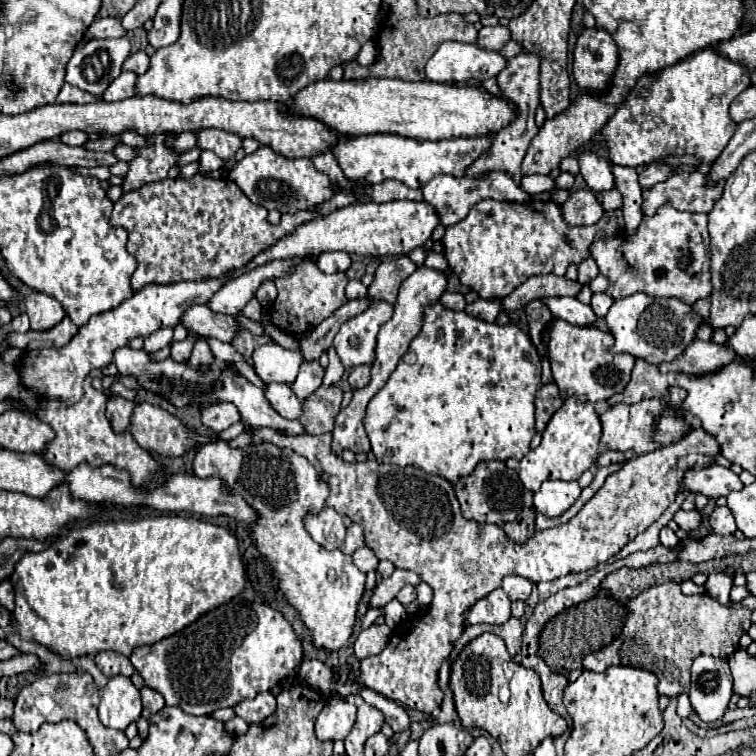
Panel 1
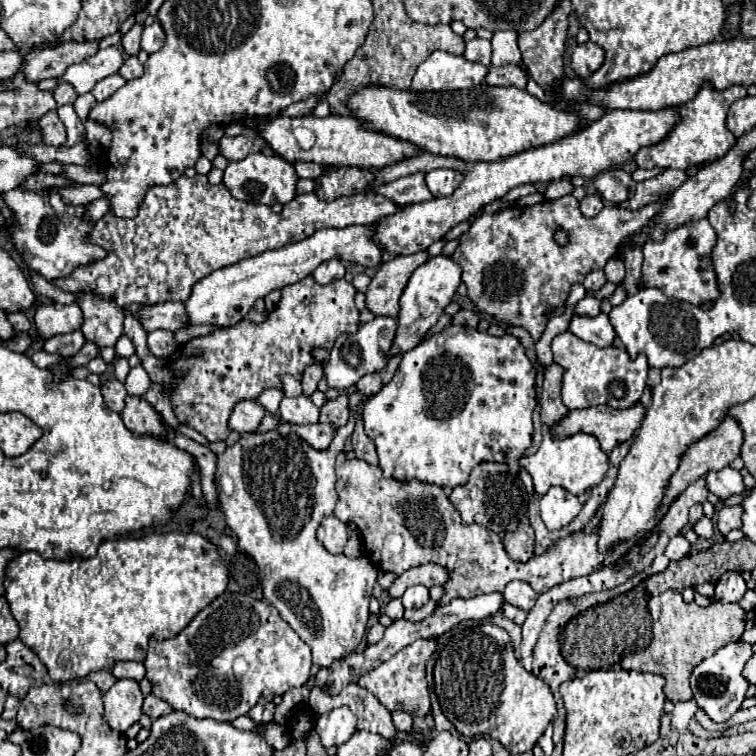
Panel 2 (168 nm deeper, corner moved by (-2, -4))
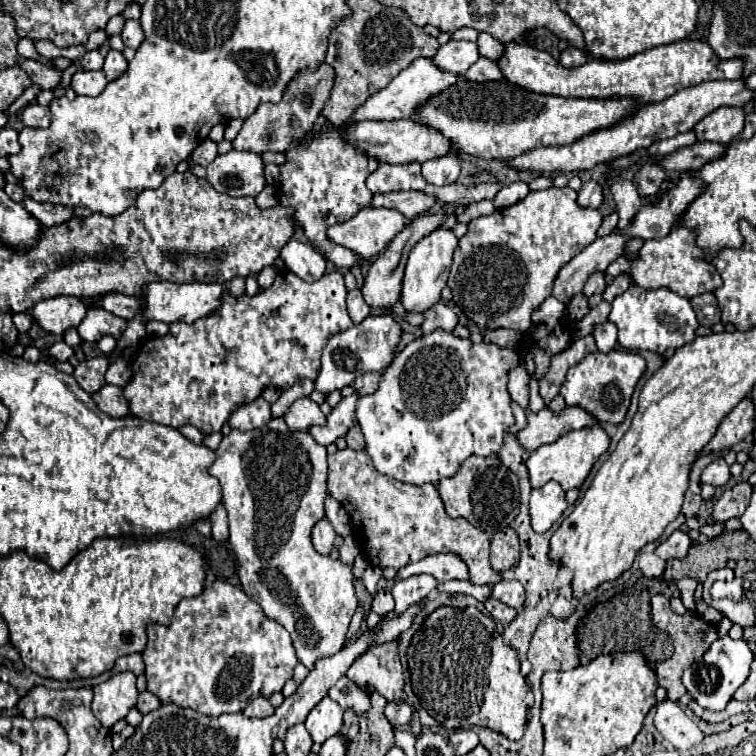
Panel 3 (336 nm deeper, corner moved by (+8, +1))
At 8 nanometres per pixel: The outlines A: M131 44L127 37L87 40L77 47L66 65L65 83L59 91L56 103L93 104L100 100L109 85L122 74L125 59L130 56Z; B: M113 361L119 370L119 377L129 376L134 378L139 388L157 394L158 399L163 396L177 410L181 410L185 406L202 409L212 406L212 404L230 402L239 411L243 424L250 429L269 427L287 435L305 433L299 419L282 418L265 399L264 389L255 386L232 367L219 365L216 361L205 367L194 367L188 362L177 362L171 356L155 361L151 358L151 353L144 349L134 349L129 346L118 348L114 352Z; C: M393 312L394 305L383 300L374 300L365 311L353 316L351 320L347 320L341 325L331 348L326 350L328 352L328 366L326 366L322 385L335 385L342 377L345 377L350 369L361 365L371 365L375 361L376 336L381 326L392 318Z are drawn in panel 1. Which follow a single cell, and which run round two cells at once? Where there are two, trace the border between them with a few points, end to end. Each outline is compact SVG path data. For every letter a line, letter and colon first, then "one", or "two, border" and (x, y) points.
A: two, border (65, 83), (76, 85), (99, 97)
B: one
C: two, border (333, 345), (338, 358), (347, 371)

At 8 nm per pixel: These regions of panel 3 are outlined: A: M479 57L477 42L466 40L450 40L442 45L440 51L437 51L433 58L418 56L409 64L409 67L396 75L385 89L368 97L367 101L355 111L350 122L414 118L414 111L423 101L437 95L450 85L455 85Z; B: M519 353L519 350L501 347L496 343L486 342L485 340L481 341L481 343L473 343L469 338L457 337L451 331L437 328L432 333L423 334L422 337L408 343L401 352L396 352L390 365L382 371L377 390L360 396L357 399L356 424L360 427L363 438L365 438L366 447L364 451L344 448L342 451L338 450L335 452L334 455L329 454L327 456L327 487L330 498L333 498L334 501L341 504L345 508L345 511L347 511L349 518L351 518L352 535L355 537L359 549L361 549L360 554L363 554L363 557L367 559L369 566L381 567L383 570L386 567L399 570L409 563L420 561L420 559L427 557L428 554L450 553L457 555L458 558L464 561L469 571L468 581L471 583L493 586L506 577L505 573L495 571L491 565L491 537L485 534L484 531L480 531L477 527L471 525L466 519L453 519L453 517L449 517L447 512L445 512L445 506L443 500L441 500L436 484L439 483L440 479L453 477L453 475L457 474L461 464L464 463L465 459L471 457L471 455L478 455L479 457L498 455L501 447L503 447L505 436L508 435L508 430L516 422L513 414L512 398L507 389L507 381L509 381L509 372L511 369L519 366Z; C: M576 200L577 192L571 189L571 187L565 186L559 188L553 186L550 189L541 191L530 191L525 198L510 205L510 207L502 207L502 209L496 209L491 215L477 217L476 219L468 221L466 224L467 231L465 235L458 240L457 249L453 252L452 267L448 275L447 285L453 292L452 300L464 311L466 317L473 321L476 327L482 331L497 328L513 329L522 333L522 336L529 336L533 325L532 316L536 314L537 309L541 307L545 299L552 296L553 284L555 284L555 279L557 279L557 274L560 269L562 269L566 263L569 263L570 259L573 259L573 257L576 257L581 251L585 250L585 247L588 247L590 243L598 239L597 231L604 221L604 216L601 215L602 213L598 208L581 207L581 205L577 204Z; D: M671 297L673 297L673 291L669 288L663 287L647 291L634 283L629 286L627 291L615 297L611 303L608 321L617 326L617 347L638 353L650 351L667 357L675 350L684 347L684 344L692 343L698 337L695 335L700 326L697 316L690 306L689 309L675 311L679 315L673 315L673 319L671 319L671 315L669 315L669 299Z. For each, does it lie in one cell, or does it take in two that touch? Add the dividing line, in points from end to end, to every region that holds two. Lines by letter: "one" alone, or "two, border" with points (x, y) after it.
A: two, border (433, 58), (435, 63), (441, 68), (455, 71), (460, 76)
B: two, border (365, 450), (371, 464), (379, 472), (411, 484), (432, 482), (435, 485)
C: one
D: one

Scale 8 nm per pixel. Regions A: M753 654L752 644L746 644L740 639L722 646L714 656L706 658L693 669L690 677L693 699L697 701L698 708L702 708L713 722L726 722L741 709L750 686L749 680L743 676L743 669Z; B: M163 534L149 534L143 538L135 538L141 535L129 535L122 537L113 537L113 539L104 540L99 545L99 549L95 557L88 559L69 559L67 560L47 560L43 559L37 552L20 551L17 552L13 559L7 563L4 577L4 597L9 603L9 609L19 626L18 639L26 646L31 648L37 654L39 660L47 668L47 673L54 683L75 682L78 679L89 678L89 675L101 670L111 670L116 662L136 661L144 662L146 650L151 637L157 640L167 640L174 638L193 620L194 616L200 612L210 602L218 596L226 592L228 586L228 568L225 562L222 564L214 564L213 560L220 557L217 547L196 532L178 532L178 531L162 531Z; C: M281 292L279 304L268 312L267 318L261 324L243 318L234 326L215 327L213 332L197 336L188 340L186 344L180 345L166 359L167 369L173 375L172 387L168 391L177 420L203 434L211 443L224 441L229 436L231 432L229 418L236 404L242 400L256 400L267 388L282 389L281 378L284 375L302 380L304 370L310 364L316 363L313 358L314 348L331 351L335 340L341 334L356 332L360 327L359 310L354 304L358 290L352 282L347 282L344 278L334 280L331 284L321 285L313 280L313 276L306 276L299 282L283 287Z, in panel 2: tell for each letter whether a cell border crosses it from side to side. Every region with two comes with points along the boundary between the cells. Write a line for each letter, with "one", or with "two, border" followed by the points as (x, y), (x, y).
A: one
B: one
C: one

